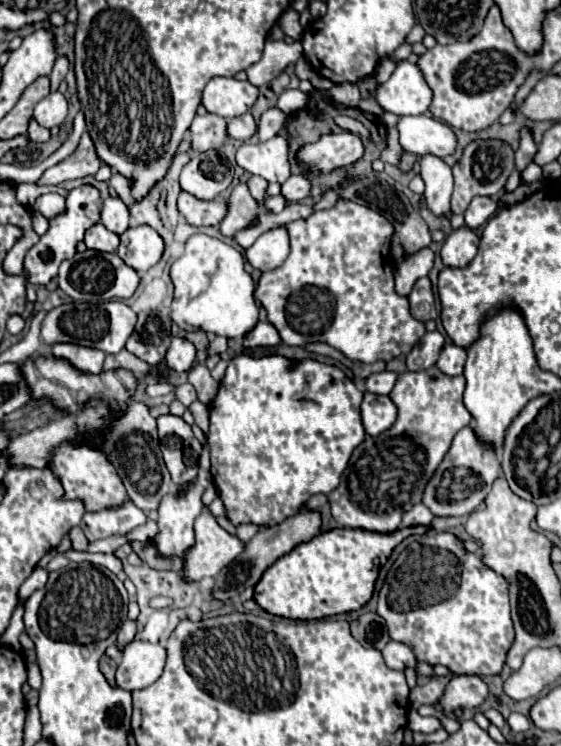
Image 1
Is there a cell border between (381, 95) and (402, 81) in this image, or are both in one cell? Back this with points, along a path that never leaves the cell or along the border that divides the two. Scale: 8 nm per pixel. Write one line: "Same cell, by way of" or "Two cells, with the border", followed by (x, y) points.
Same cell, by way of (397, 98)

